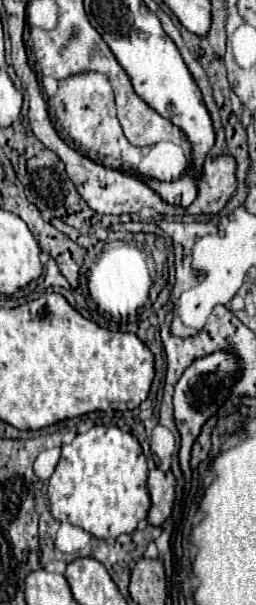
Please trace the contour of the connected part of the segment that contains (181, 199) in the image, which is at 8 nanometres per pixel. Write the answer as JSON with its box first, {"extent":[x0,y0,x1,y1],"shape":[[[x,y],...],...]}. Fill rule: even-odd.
{"extent":[146,174,196,208],"shape":[[[190,174],[180,178],[178,182],[156,182],[156,180],[146,180],[146,184],[166,202],[172,206],[182,206],[188,208],[194,198],[196,198],[196,184]]]}

